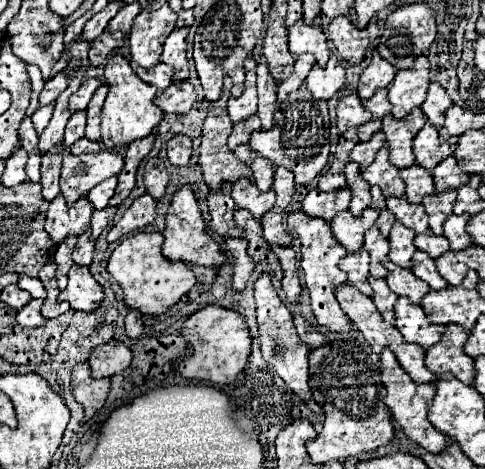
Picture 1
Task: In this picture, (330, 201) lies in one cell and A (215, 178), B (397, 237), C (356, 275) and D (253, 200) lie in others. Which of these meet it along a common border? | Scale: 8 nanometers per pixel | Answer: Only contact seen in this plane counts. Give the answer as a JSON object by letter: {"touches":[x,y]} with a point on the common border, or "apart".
{"A":"apart","B":"apart","C":"apart","D":"apart"}

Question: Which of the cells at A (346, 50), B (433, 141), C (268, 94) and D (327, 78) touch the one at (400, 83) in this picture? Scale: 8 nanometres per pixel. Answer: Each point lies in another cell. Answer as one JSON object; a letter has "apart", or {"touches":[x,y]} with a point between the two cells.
{"A":"apart","B":"apart","C":"apart","D":"apart"}

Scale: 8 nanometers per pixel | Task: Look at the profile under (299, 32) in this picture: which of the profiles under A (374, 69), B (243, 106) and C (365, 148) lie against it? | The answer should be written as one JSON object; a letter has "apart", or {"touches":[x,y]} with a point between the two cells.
{"A":"apart","B":"apart","C":"apart"}

